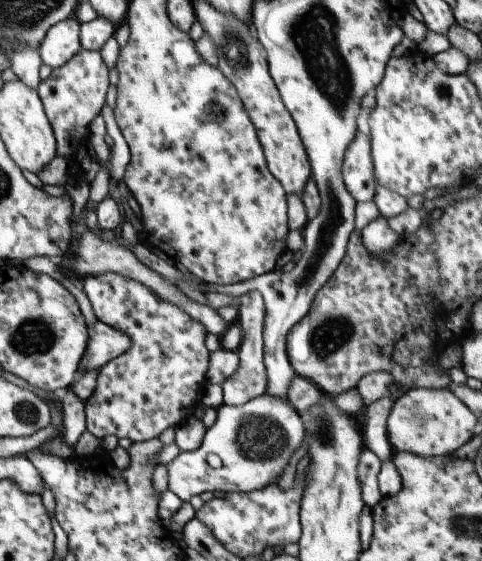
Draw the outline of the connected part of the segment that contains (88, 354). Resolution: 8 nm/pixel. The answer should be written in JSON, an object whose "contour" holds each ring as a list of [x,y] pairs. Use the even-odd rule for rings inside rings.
{"contour":[[[98,322],[94,328],[94,335],[89,336],[87,349],[81,362],[86,362],[87,372],[94,367],[100,368],[124,354],[131,344],[130,336],[125,332]]]}

